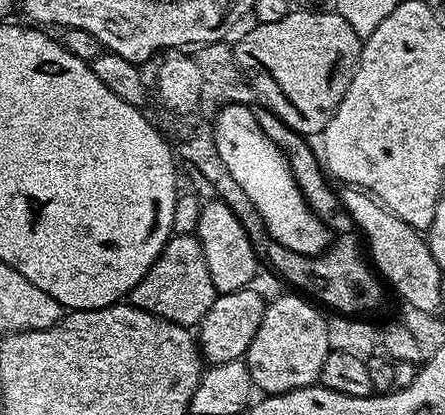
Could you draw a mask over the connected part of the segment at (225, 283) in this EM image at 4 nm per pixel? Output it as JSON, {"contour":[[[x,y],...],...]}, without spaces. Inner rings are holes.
{"contour":[[[212,200],[213,202],[206,201],[204,205],[201,207],[201,211],[199,212],[199,224],[197,225],[197,229],[195,231],[195,236],[199,240],[199,244],[203,248],[203,256],[207,260],[207,268],[211,272],[211,284],[215,284],[215,288],[217,289],[218,294],[226,294],[227,292],[239,292],[240,290],[252,287],[254,285],[253,277],[257,274],[257,252],[259,256],[258,247],[252,240],[249,239],[247,231],[244,230],[243,224],[240,222],[238,216],[235,216],[235,212],[231,210],[231,208],[220,200]]]}

